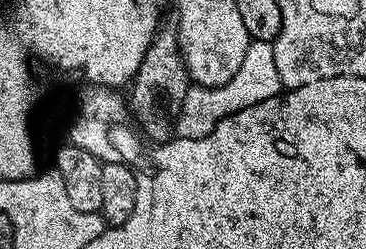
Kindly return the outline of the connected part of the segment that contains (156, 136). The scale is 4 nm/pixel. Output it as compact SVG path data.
M158 29L143 56L143 64L139 64L137 74L127 90L130 110L128 113L131 118L131 113L133 113L132 121L134 123L137 121L141 125L142 132L140 133L146 139L149 137L150 143L168 142L174 137L175 119L181 111L190 85L189 69L185 67L185 62L181 59L181 46L177 42L176 29Z

